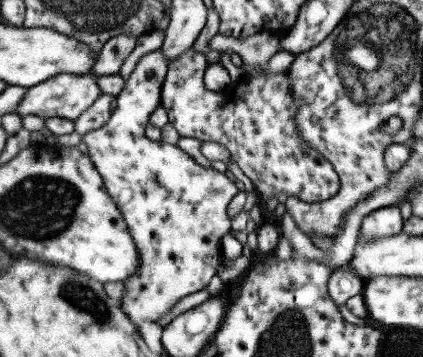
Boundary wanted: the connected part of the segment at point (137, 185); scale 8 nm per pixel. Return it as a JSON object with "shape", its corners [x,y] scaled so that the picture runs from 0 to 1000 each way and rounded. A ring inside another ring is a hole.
{"shape":[[[383,137],[331,157],[298,218],[288,252],[270,263],[274,300],[262,311],[251,345],[225,367],[208,367],[191,381],[191,395],[208,420],[213,454],[236,490],[251,541],[279,580],[324,697],[329,751],[317,770],[288,787],[298,807],[281,843],[288,874],[322,919],[331,899],[369,905],[416,843],[442,824],[485,810],[501,773],[513,768],[515,745],[530,725],[518,681],[525,658],[546,641],[534,574],[563,538],[556,513],[530,485],[468,462],[447,431],[430,426],[416,406],[381,392],[357,395],[343,384],[340,356],[355,317],[378,291],[378,238],[388,224],[392,193],[392,160]]]}

